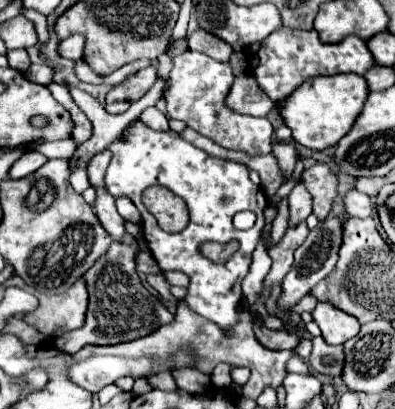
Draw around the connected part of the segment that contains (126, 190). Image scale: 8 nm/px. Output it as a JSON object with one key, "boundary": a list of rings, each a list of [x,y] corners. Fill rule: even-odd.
{"boundary":[[[140,120],[132,122],[118,140],[114,140],[108,150],[114,154],[112,162],[106,170],[108,192],[118,196],[128,196],[136,204],[142,214],[142,234],[144,240],[162,270],[180,270],[190,276],[190,288],[184,298],[188,308],[221,327],[230,330],[238,324],[238,306],[242,302],[242,280],[248,274],[252,252],[260,240],[260,232],[264,228],[264,208],[268,206],[268,198],[260,186],[252,184],[248,178],[248,168],[240,162],[224,160],[218,156],[210,156],[204,150],[192,146],[182,140],[176,132],[156,132],[144,126]],[[148,186],[166,186],[176,196],[184,198],[190,208],[190,224],[178,232],[168,234],[158,224],[156,218],[142,204],[142,192]],[[240,210],[252,210],[256,214],[256,226],[250,230],[236,230],[232,226],[232,216]],[[236,240],[240,248],[224,262],[214,264],[212,260],[200,254],[200,244],[204,242],[220,242],[228,244]]]}

